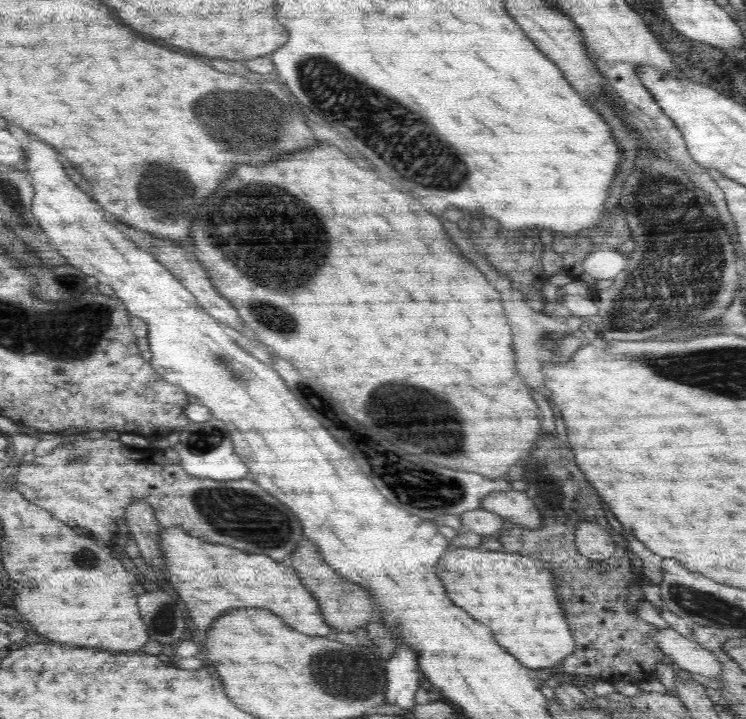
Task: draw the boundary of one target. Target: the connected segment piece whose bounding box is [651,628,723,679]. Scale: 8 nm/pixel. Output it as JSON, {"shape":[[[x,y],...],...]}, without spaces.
{"shape":[[[672,628],[654,631],[655,634],[651,635],[652,641],[658,642],[659,649],[662,650],[662,654],[672,659],[675,669],[682,669],[711,679],[720,679],[722,677],[723,666],[722,663],[718,661],[718,657],[716,657],[714,653],[705,650],[703,646],[693,638],[684,638],[684,636],[678,634],[678,632]]]}

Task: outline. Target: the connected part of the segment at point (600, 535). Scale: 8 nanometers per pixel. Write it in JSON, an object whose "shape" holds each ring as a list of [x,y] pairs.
{"shape":[[[578,521],[575,528],[579,553],[592,561],[606,561],[614,557],[614,545],[609,532],[598,523]]]}

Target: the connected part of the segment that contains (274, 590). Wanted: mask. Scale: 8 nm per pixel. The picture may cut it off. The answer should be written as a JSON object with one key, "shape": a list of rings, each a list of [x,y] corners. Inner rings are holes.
{"shape":[[[161,527],[160,545],[168,567],[163,575],[177,592],[180,602],[184,603],[187,619],[194,621],[194,626],[202,634],[206,634],[217,619],[233,609],[268,610],[290,628],[312,637],[335,634],[326,623],[318,601],[298,577],[294,565],[275,561],[268,555],[202,542],[181,528]]]}

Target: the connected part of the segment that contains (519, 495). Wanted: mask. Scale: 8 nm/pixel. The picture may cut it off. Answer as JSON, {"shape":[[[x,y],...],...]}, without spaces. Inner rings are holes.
{"shape":[[[524,491],[492,492],[482,500],[482,508],[528,530],[536,530],[542,524],[542,513]]]}

